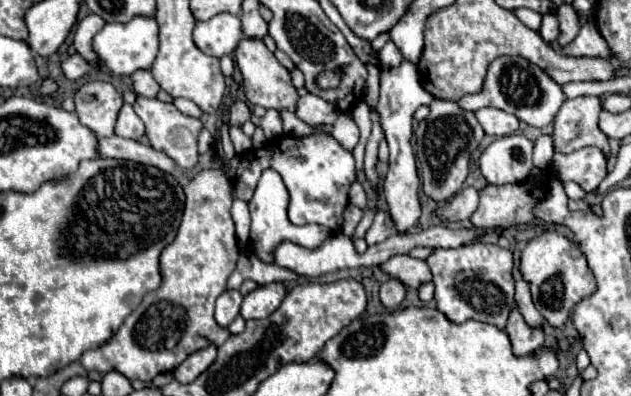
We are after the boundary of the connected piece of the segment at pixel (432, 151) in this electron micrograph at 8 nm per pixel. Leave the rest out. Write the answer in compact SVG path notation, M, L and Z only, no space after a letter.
M433 99L427 119L417 123L411 143L415 145L415 157L421 167L421 183L427 199L435 203L449 201L465 183L469 173L471 153L483 139L483 129L471 111L463 111L457 103L445 99Z

